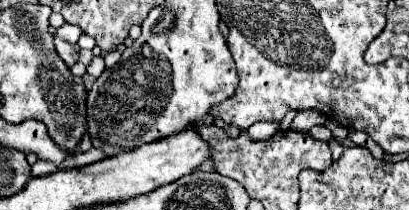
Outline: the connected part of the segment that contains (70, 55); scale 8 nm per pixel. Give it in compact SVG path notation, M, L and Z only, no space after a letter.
M55 39L55 49L59 53L59 57L67 63L67 67L73 67L77 63L77 51L79 51L79 45L71 45L63 39Z

